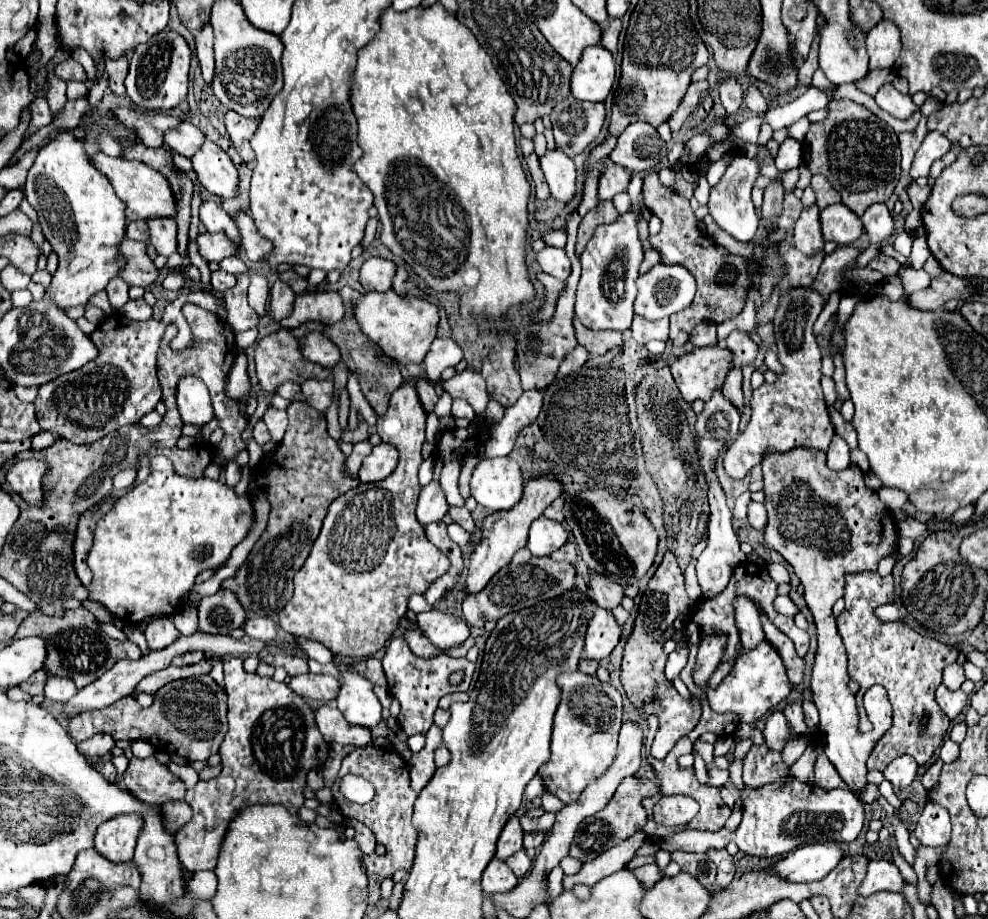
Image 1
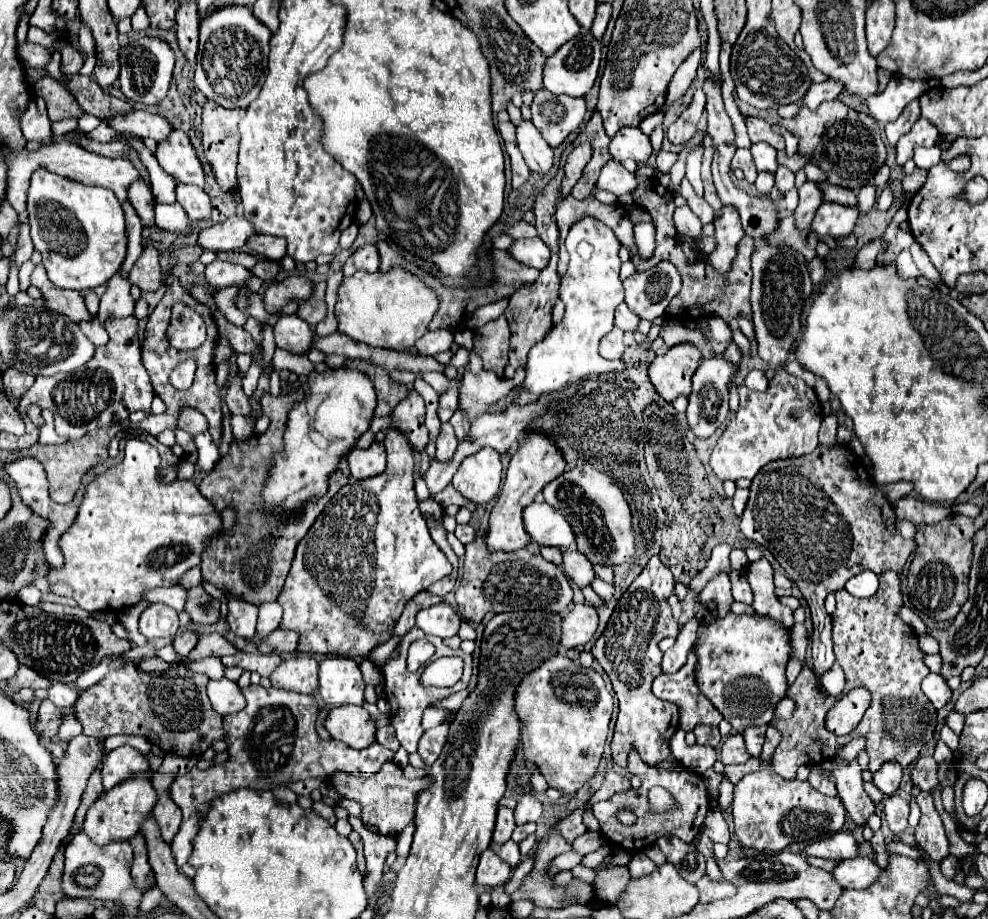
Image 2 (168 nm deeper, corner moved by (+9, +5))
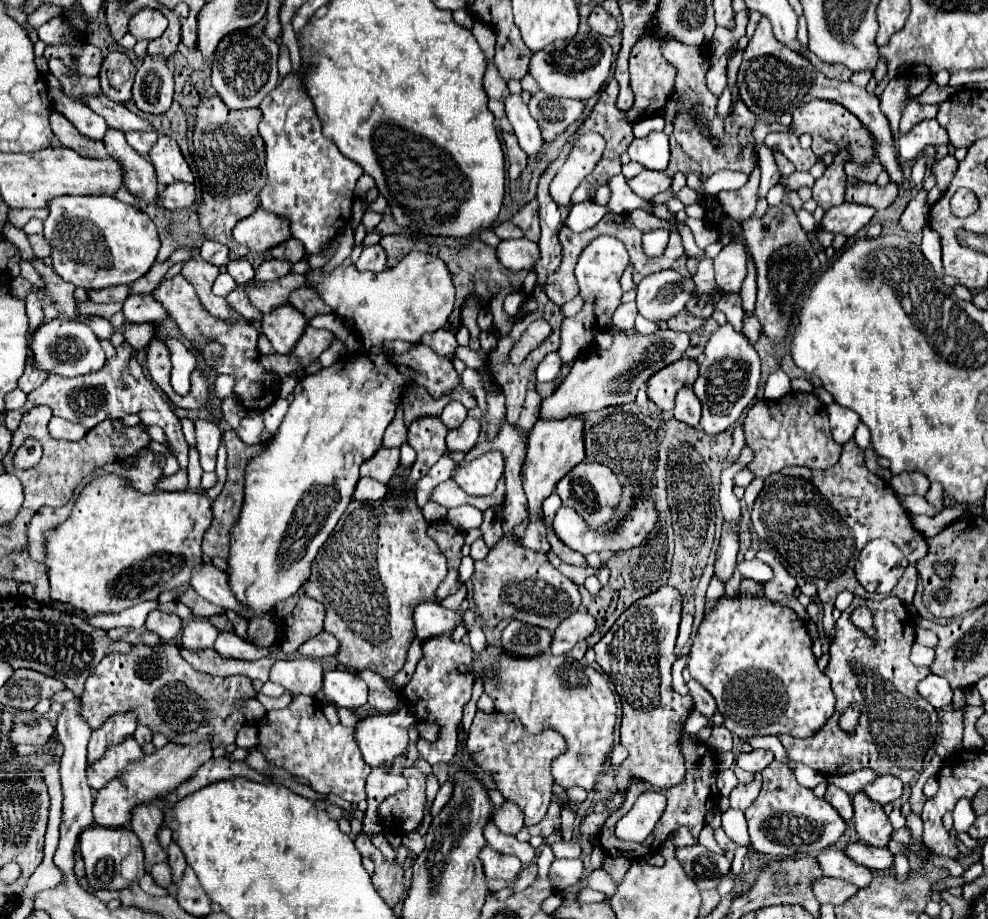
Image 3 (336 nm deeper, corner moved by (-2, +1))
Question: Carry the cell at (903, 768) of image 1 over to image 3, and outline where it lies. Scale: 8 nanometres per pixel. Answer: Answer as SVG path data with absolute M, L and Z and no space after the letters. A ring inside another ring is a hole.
M880 776L876 778L874 784L866 786L866 794L878 802L878 804L888 804L888 802L896 802L900 796L902 796L902 790L904 790L904 784L900 778L894 778L894 776Z

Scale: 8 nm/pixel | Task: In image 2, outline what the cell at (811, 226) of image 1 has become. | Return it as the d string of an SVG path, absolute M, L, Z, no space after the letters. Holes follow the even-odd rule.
M807 180L801 188L799 188L799 206L795 210L795 224L797 228L809 228L811 220L817 212L817 208L823 202L823 192L819 190L817 182Z

